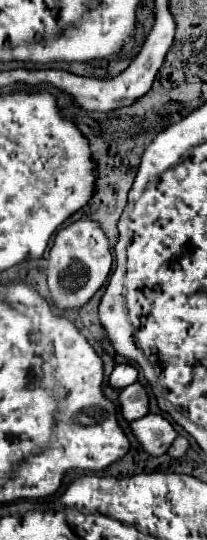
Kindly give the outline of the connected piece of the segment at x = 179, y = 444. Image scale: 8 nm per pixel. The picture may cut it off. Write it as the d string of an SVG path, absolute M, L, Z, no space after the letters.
M177 437L177 439L175 439L175 443L169 447L167 455L171 455L171 457L181 457L181 455L187 451L187 447L189 447L187 437Z

